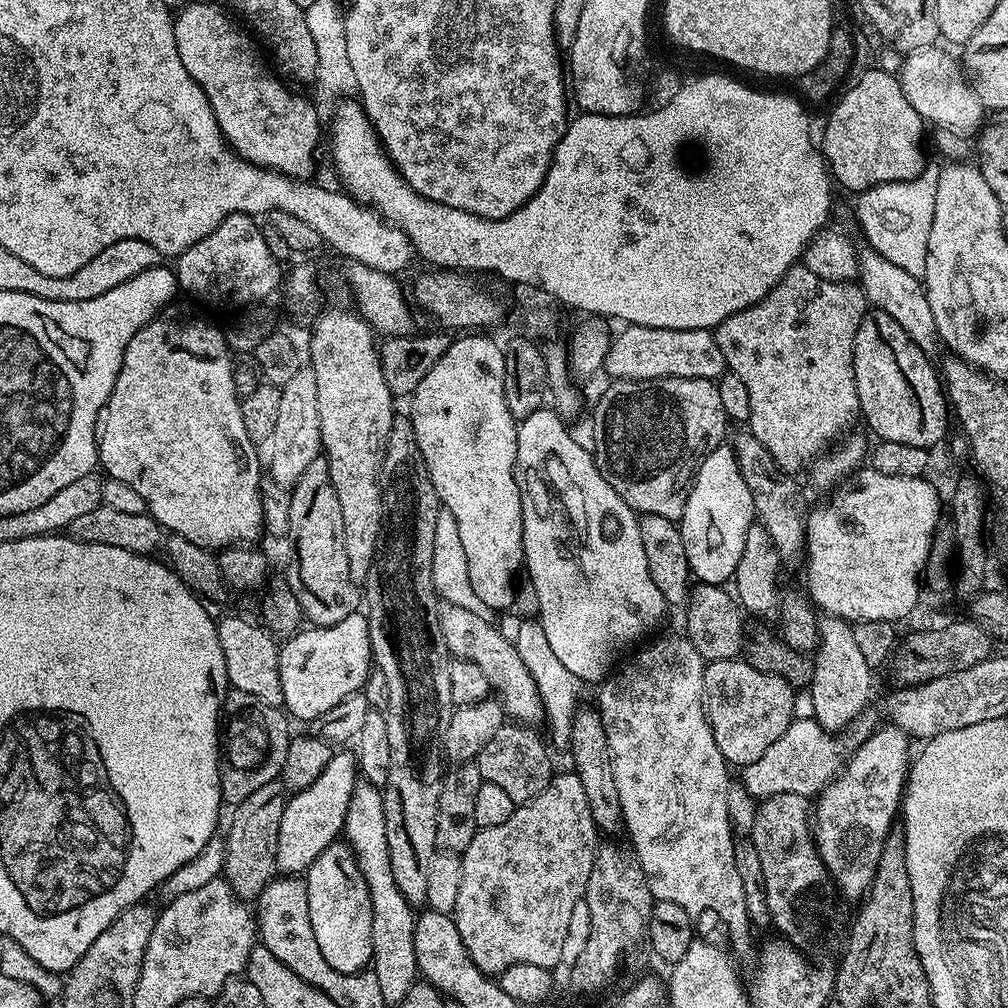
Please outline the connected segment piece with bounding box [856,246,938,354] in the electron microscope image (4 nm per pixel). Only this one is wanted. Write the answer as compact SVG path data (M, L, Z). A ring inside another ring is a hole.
M861 247L856 253L856 271L860 289L872 308L882 310L910 334L910 342L918 346L924 353L932 354L938 346L934 313L930 310L930 302L926 298L923 283L917 277L906 274L902 266L894 266L894 262L886 262L873 248Z

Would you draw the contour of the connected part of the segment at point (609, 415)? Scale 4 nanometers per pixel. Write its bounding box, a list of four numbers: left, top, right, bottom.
[592,376,730,522]

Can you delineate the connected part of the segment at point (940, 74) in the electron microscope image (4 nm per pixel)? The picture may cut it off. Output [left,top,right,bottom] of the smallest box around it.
[898,46,986,141]

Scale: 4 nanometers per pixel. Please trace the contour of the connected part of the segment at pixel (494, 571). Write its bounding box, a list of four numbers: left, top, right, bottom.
[410,334,524,610]

